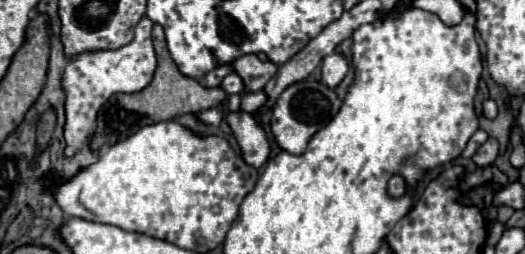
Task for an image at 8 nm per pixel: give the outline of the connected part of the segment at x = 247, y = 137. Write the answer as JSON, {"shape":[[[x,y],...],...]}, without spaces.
{"shape":[[[230,112],[226,116],[226,122],[230,124],[240,148],[242,148],[242,158],[246,164],[260,168],[270,154],[270,146],[266,140],[264,130],[256,124],[256,120],[252,118],[252,114],[248,112]]]}

